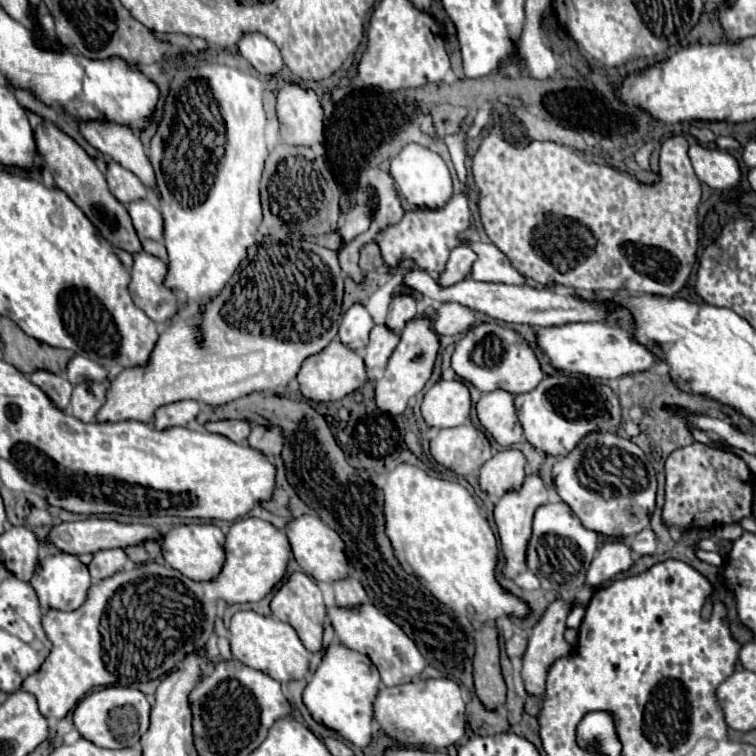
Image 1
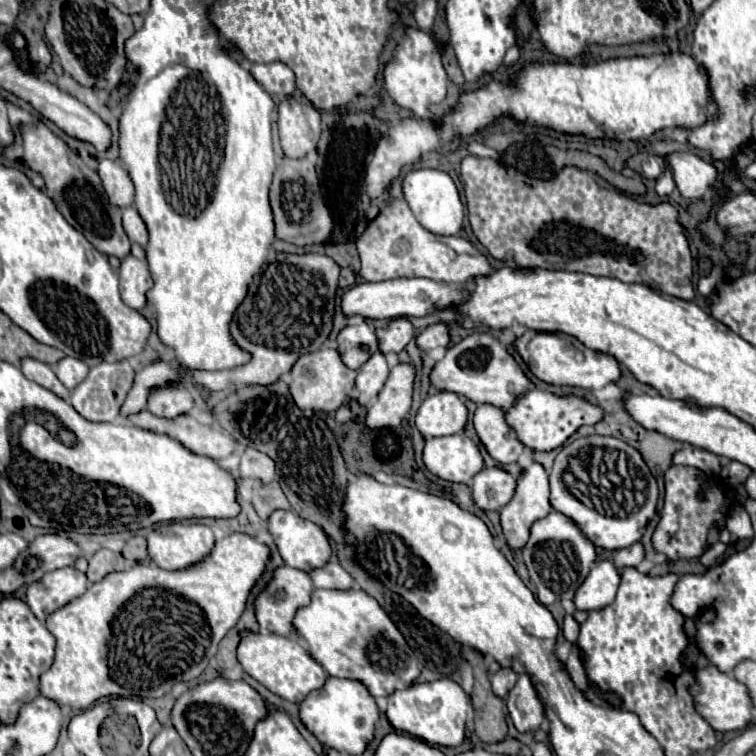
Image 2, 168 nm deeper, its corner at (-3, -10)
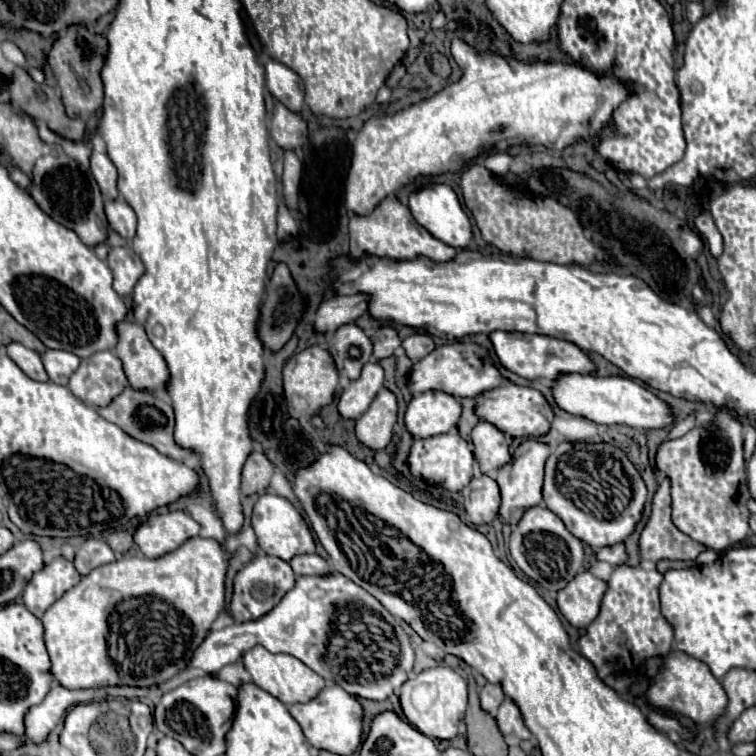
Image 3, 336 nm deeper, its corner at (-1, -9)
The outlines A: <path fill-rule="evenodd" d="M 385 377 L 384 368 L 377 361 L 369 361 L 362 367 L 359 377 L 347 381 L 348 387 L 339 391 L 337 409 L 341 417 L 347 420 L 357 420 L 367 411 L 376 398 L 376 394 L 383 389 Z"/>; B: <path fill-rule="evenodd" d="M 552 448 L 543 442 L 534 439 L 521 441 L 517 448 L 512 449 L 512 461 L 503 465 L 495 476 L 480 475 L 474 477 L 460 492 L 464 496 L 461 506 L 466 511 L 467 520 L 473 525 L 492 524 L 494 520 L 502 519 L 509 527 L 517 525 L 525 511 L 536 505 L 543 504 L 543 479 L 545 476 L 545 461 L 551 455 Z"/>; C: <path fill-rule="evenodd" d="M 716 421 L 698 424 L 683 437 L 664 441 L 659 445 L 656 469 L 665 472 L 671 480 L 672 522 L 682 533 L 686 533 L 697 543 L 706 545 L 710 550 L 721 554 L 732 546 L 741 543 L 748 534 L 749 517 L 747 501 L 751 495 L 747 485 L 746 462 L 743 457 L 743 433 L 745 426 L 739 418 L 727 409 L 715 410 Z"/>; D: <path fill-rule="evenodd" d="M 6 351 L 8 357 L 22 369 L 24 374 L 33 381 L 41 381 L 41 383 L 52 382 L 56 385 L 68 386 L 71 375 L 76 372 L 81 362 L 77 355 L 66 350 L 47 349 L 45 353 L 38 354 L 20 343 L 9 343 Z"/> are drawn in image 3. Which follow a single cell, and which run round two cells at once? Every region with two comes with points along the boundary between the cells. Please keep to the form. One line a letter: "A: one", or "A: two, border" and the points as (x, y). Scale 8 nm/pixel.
A: one
B: two, border (494, 476), (500, 493), (500, 503), (497, 510), (498, 518)
C: one
D: two, border (41, 354), (41, 361), (50, 381)

